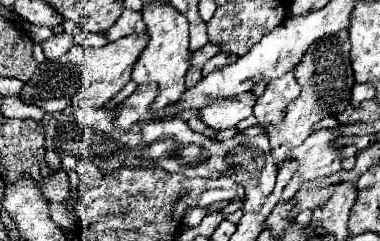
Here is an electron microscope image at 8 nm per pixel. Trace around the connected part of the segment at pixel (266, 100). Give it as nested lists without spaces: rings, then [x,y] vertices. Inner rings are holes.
[[[294,70],[286,72],[286,76],[280,76],[278,80],[268,82],[264,94],[256,100],[254,116],[256,120],[268,120],[274,128],[278,128],[284,120],[284,112],[290,100],[294,100],[300,94],[300,86],[294,78]]]

